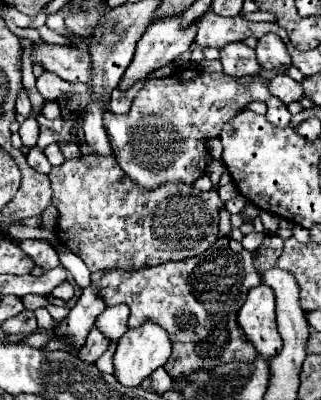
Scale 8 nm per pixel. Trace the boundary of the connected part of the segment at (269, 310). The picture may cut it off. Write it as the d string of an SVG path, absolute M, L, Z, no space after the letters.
M266 284L248 292L248 298L238 312L238 326L264 360L270 360L282 350L274 314L274 292Z

